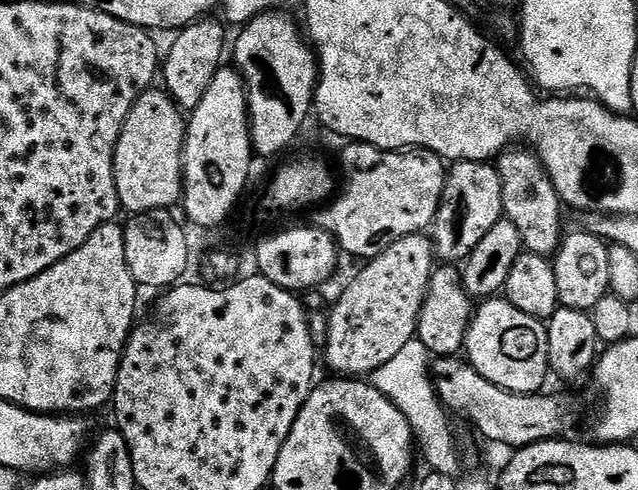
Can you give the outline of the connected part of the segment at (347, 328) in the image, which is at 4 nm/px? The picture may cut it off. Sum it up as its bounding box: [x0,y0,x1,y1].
[324,233,436,377]

